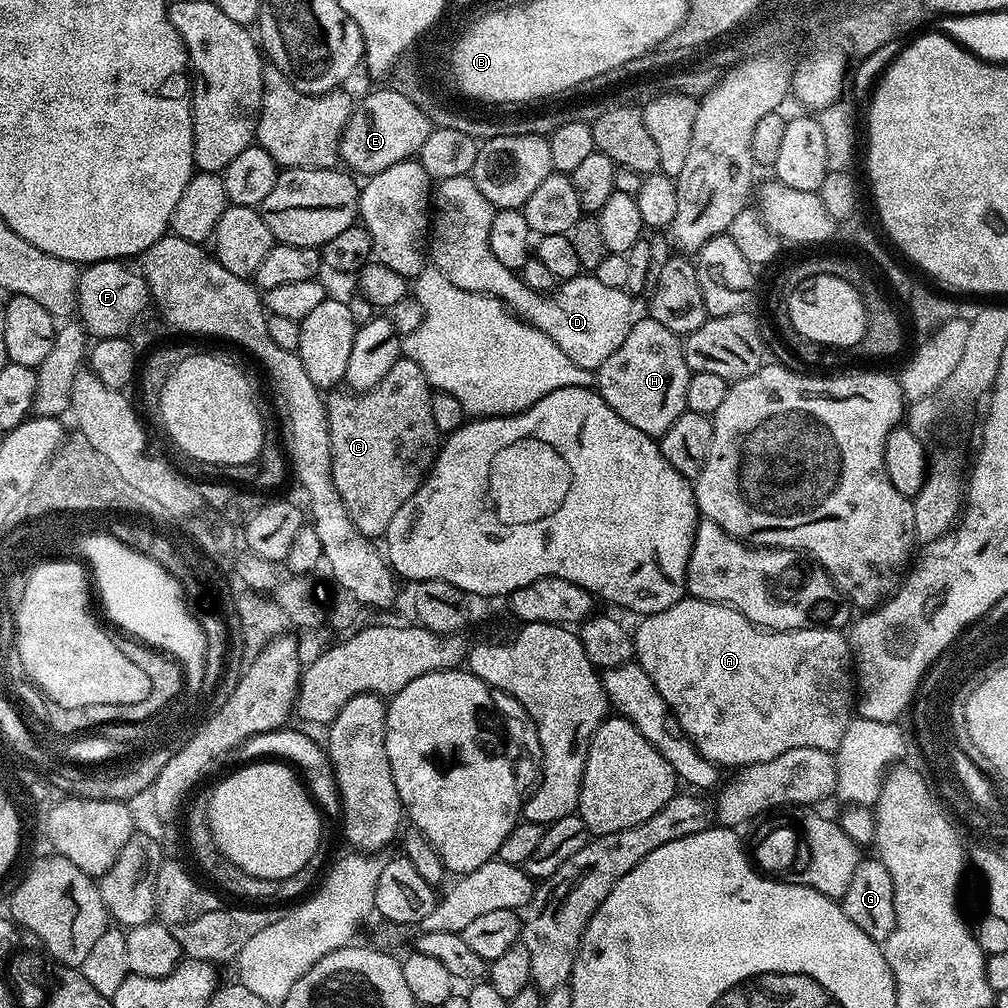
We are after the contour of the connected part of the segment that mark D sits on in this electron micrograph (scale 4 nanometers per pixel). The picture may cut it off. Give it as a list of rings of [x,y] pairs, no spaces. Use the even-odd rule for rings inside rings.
[[[471,175],[459,176],[458,178],[446,178],[435,185],[430,212],[430,260],[454,286],[462,286],[462,290],[470,290],[478,294],[496,296],[504,304],[507,304],[521,320],[533,324],[538,330],[542,330],[574,362],[583,368],[597,369],[626,342],[626,334],[630,334],[634,323],[632,316],[632,300],[623,288],[614,290],[611,286],[605,286],[598,282],[595,274],[581,274],[563,281],[555,290],[545,294],[536,292],[531,286],[524,283],[513,269],[502,266],[498,258],[494,258],[494,250],[490,250],[490,222],[494,222],[497,209],[478,190],[478,186],[472,181]]]

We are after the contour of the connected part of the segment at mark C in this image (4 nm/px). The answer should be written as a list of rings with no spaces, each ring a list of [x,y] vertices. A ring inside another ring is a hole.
[[[402,358],[390,366],[390,374],[386,374],[386,378],[382,378],[382,382],[369,392],[353,394],[348,390],[340,391],[333,391],[326,400],[334,486],[338,486],[346,514],[350,514],[360,533],[369,538],[383,537],[402,502],[424,485],[442,443],[442,433],[434,426],[434,410],[430,406],[434,389],[426,374],[422,374],[422,366],[418,366],[418,362]]]

